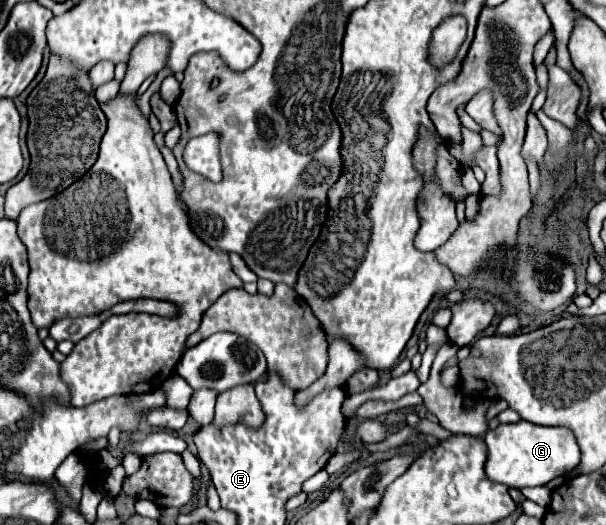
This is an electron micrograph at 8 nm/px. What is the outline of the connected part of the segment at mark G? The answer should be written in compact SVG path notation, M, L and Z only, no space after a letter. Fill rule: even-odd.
M525 420L515 424L499 424L495 430L487 432L485 444L489 458L485 472L493 482L503 482L509 488L525 486L545 486L553 478L567 476L581 460L579 444L575 444L575 434L561 426L537 426Z

